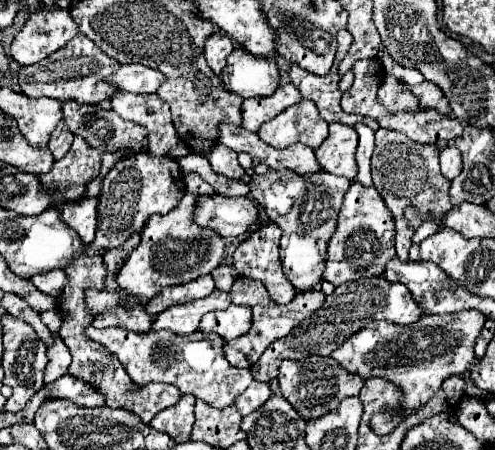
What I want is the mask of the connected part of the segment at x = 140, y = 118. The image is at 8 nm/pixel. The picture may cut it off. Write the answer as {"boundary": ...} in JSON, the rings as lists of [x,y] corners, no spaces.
{"boundary":[[[120,91],[112,99],[112,109],[124,121],[132,121],[146,127],[146,151],[152,157],[164,157],[174,145],[180,143],[180,137],[172,125],[170,109],[166,101],[162,101],[156,93],[132,95]]]}

